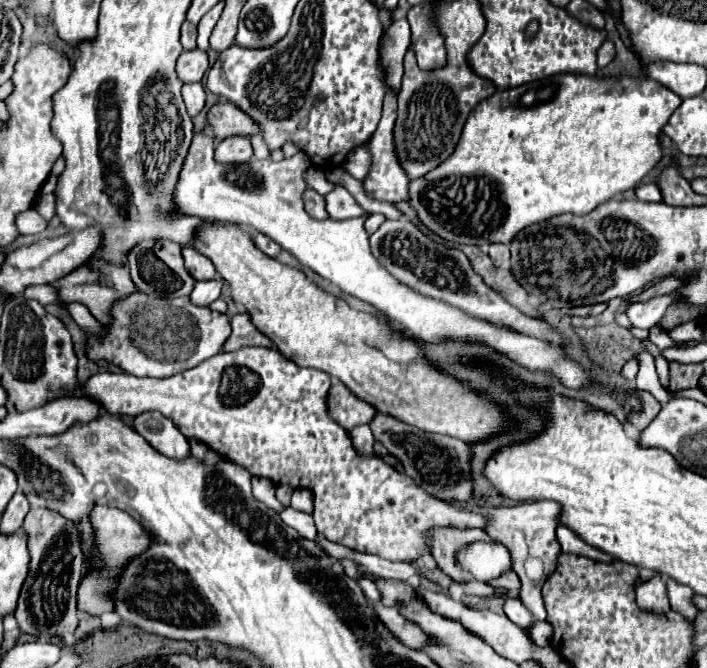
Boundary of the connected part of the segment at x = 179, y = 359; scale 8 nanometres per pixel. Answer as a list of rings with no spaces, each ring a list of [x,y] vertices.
[[[135,292],[127,300],[119,300],[119,304],[115,304],[113,318],[115,322],[105,338],[99,340],[89,336],[87,356],[91,360],[105,358],[133,376],[165,378],[187,368],[195,368],[195,364],[219,354],[231,336],[227,314],[195,306],[189,298],[155,300],[151,296],[143,296],[143,292]]]

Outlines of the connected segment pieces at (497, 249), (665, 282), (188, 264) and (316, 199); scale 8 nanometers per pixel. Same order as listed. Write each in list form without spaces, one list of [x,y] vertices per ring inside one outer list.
[[[493,244],[489,254],[491,254],[491,260],[493,260],[495,266],[503,266],[503,262],[509,258],[509,250],[507,250],[507,246],[501,246],[501,244]]]
[[[669,276],[669,278],[663,278],[661,282],[657,282],[655,286],[643,290],[641,294],[637,294],[637,296],[629,296],[627,302],[629,302],[629,304],[635,304],[635,302],[643,302],[643,300],[649,300],[649,298],[655,298],[655,296],[673,294],[673,292],[675,292],[679,286],[683,286],[683,284],[685,284],[683,278],[679,280],[679,278],[675,278],[675,276]]]
[[[193,246],[183,248],[183,258],[185,258],[185,268],[187,272],[195,278],[195,280],[213,280],[215,278],[215,266],[213,262],[203,256],[199,250],[195,250]]]
[[[307,188],[303,192],[303,204],[305,204],[305,210],[311,218],[315,220],[325,220],[327,218],[327,212],[325,212],[325,200],[319,192],[315,192],[313,188]]]

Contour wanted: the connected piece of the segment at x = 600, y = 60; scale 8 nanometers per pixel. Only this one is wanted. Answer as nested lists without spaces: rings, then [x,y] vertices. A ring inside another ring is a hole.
[[[603,42],[603,46],[597,50],[597,66],[599,68],[605,68],[615,56],[615,48],[613,48],[613,42]]]

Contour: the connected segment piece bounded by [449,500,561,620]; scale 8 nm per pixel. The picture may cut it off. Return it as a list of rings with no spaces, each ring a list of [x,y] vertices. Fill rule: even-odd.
[[[449,500],[451,506],[465,512],[475,512],[487,520],[487,534],[493,540],[499,540],[511,548],[511,554],[515,556],[515,572],[519,574],[523,588],[521,588],[521,602],[527,606],[527,610],[533,614],[535,620],[545,620],[543,610],[543,598],[541,598],[541,586],[543,582],[557,570],[557,558],[561,554],[561,546],[555,536],[555,528],[559,526],[559,504],[555,502],[525,502],[513,508],[485,508],[477,506],[473,502],[459,502]]]

